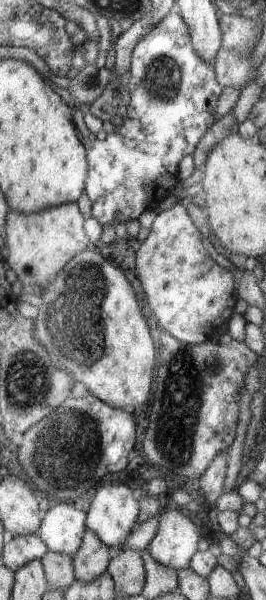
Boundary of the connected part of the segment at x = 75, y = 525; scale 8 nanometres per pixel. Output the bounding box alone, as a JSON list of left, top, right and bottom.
[37,502,85,556]

